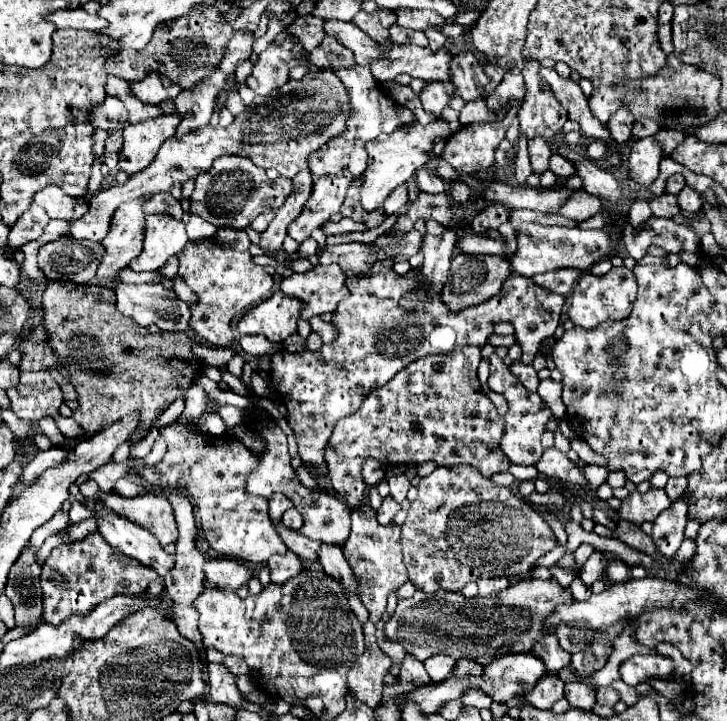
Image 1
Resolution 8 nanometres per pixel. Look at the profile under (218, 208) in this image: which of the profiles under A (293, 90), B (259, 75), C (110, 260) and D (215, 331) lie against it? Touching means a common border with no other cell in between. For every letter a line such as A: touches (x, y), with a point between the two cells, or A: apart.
A: touches (232, 155)
B: apart
C: apart
D: touches (237, 229)

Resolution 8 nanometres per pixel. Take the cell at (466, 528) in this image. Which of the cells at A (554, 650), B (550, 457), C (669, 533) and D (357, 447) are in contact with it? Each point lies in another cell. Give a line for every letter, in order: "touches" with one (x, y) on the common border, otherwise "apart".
A: apart
B: apart
C: apart
D: touches (466, 463)

